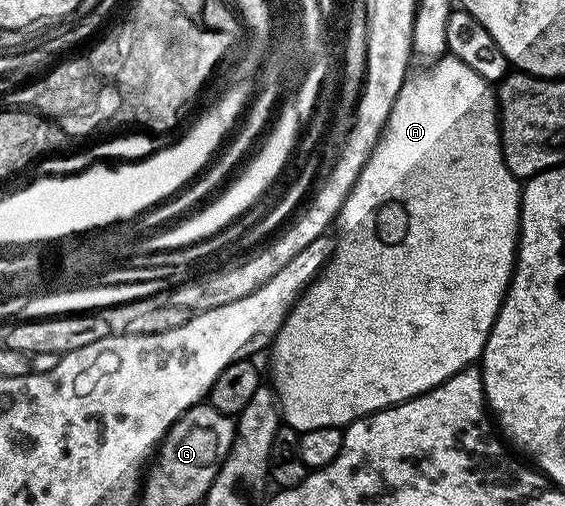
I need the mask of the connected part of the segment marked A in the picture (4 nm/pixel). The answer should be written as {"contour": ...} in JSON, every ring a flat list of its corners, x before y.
{"contour":[[449,54,423,68,426,69,419,76,411,75,404,82,392,106,392,114,386,119,382,137,374,147,364,170,360,170,360,178,356,178,356,186,352,186,344,202,342,213,336,221,336,243,330,260,322,269,321,276,317,276,294,303,293,310,288,314,272,345,272,387,278,394,285,427,295,428,299,434,321,428,342,428,354,420,391,408,393,404,402,404,405,400,416,398,440,386,461,368,471,367,481,357,482,347,488,342,488,334,496,322,506,290,510,287,518,250,522,188,519,177,511,174,502,157,502,133,495,89,491,81,480,78,476,70,464,66,460,58]]}

